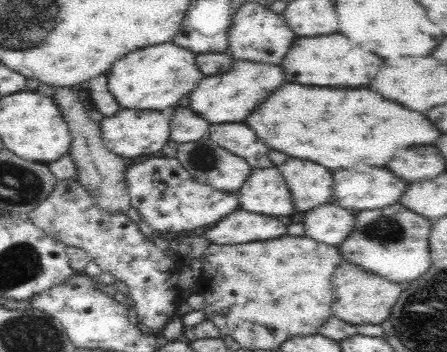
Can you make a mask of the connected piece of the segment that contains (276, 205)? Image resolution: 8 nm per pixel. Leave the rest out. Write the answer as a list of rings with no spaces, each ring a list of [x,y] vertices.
[[[276,168],[252,170],[244,186],[238,190],[238,200],[248,212],[272,217],[294,214],[290,190]]]

